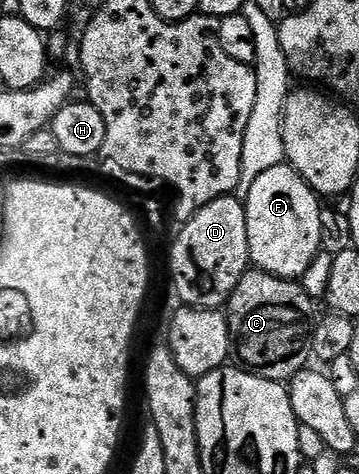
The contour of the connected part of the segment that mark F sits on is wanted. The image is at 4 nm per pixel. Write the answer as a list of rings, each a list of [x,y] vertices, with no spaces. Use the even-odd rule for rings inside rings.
[[[284,163],[269,167],[258,177],[245,204],[251,265],[278,277],[303,279],[323,245],[323,213],[315,190],[308,187],[307,180],[296,169]]]

